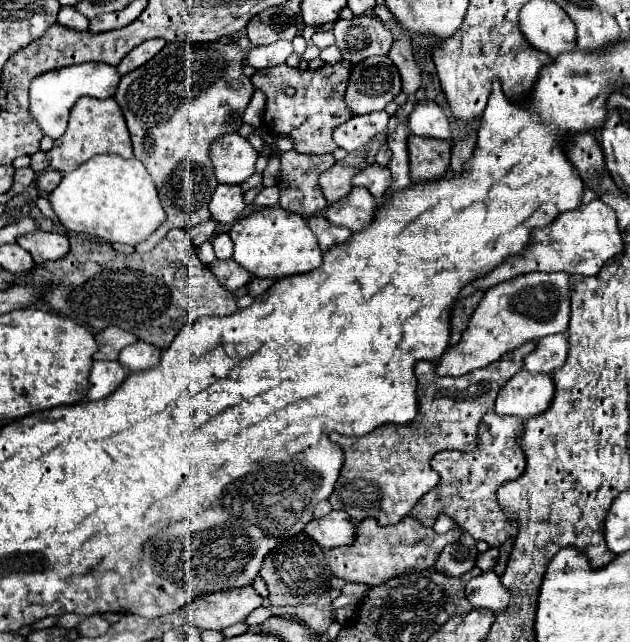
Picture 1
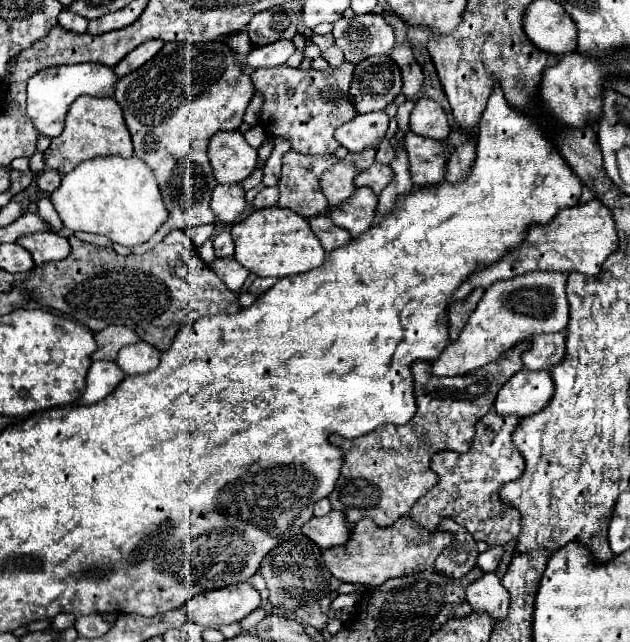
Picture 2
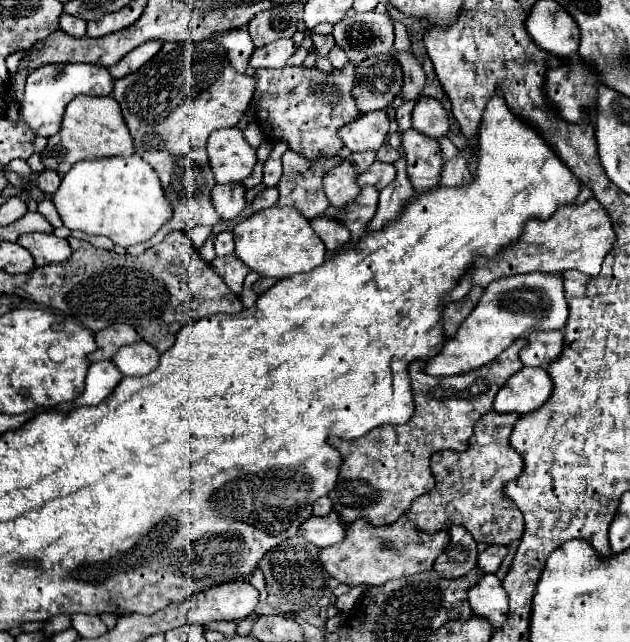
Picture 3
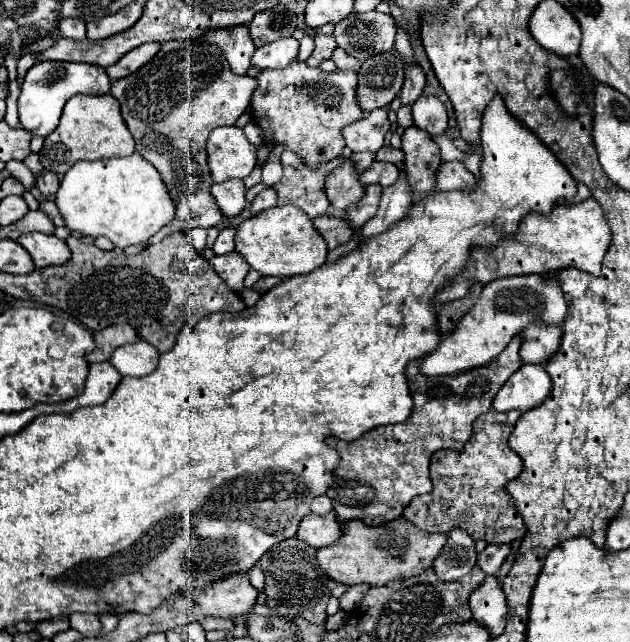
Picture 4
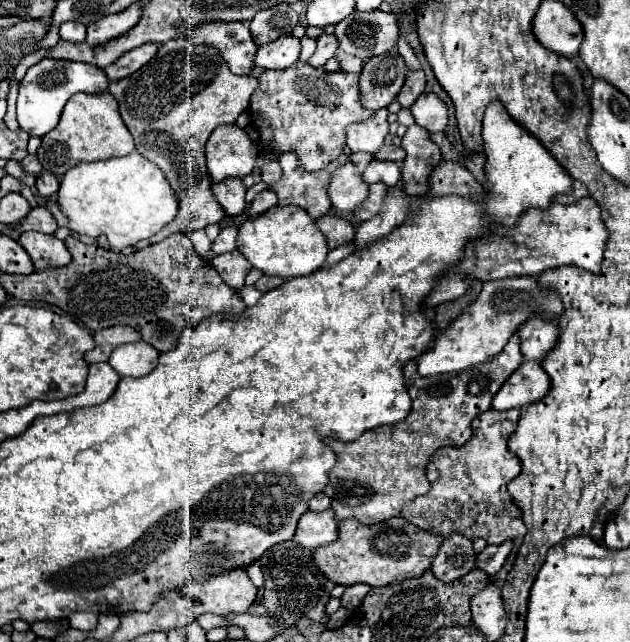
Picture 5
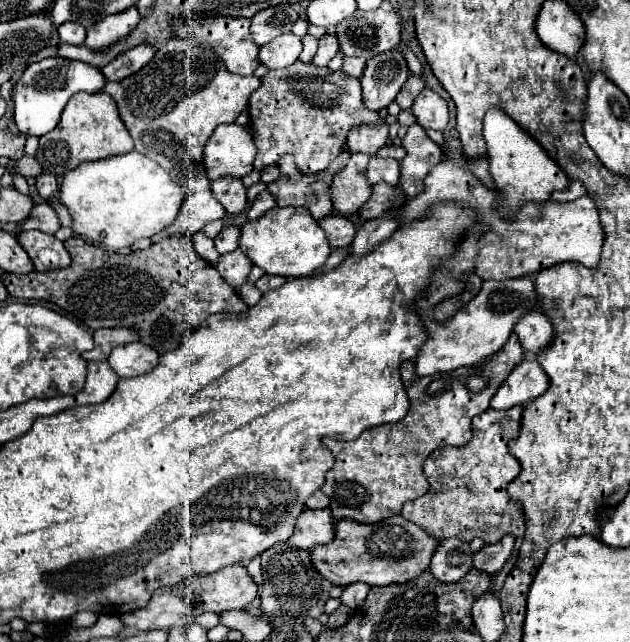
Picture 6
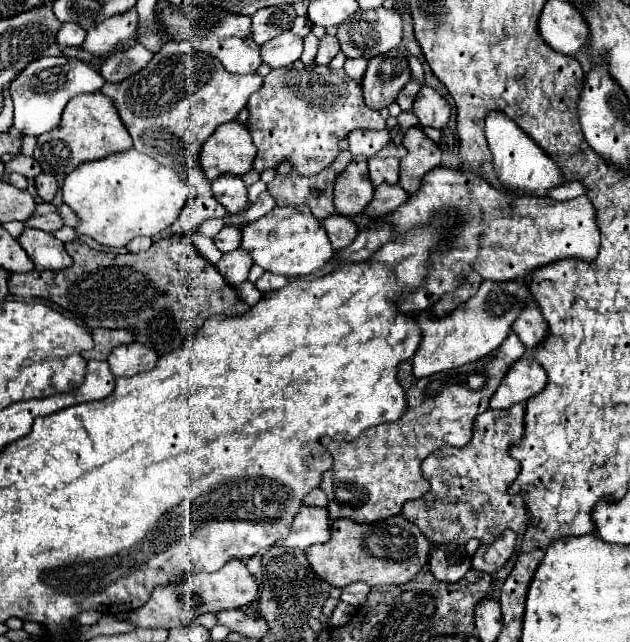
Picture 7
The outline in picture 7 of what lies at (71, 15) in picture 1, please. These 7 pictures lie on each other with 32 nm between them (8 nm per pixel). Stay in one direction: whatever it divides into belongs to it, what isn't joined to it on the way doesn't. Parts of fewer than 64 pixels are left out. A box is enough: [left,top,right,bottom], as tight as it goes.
[58,22,86,48]

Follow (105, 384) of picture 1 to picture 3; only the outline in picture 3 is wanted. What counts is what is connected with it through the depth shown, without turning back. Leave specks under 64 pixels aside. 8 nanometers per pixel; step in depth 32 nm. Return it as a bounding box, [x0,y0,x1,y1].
[62,362,122,410]

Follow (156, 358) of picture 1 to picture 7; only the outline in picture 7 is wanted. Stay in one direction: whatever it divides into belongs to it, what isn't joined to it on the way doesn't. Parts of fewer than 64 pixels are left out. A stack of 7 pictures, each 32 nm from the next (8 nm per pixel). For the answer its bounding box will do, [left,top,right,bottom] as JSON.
[108,342,158,376]

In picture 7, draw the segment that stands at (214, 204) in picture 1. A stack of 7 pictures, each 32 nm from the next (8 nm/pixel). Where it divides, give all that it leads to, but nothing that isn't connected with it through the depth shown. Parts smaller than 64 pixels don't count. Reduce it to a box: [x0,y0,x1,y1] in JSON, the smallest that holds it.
[212,176,248,212]

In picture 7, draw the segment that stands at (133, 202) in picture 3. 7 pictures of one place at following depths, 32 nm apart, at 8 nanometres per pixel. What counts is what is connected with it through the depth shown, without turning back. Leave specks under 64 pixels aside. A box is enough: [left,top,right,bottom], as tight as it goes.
[62,148,192,248]

